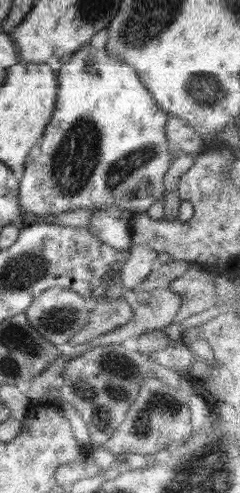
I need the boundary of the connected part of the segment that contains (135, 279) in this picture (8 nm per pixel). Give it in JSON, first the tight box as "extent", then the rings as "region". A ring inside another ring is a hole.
{"extent":[122,245,158,289],"region":[[[148,245],[132,246],[122,267],[122,285],[129,289],[138,289],[142,281],[153,271],[153,261],[158,258],[157,254]]]}

